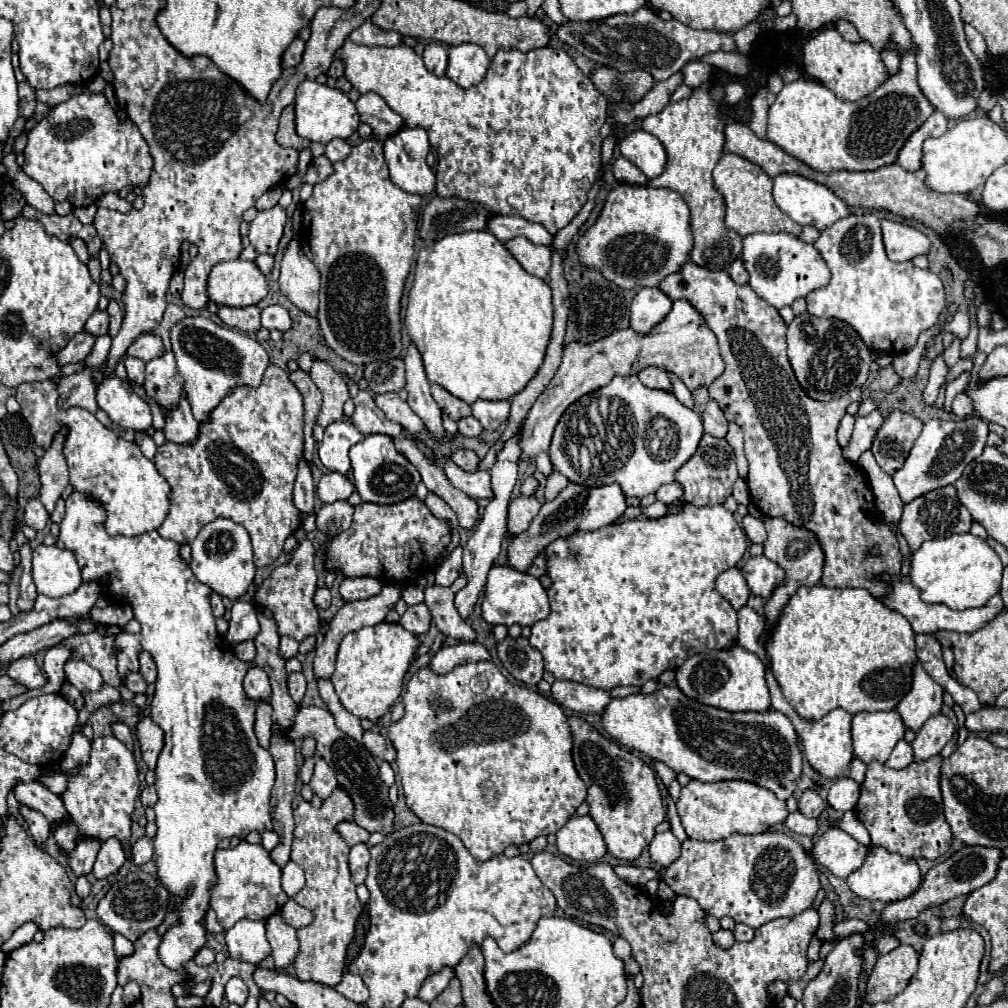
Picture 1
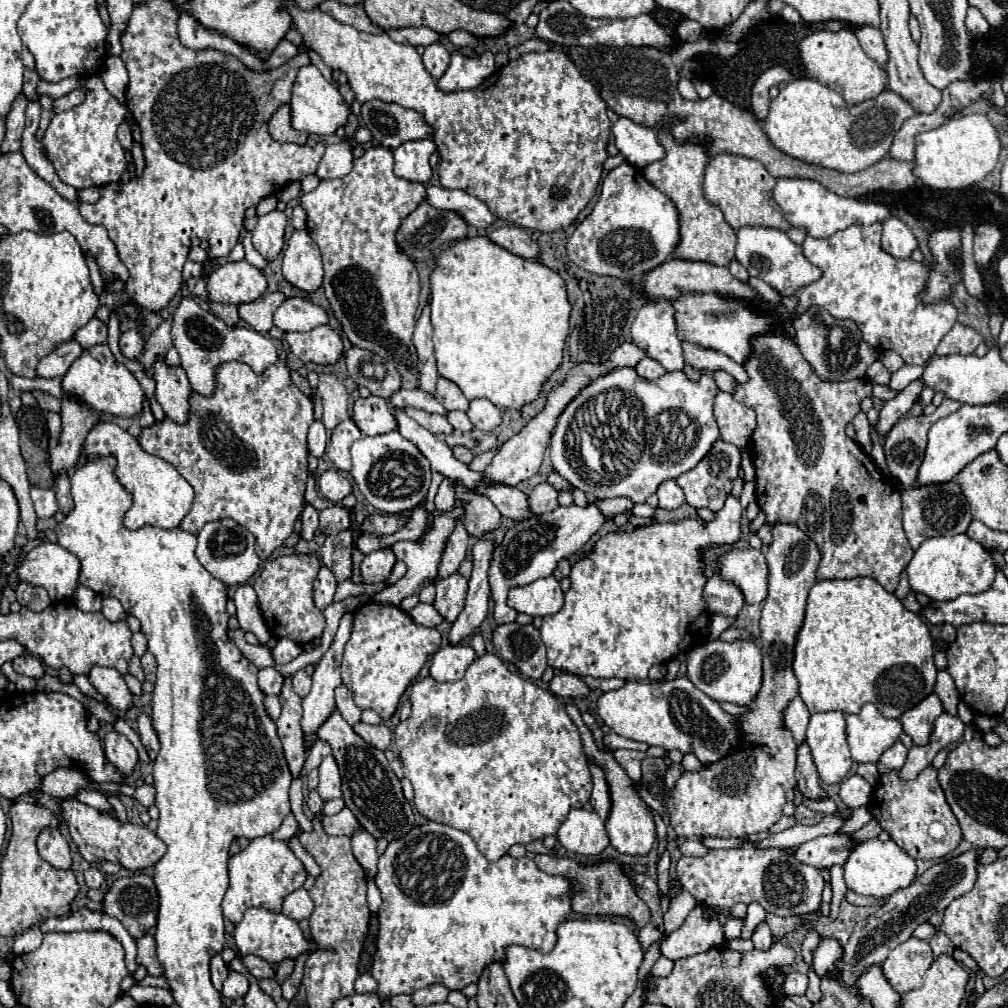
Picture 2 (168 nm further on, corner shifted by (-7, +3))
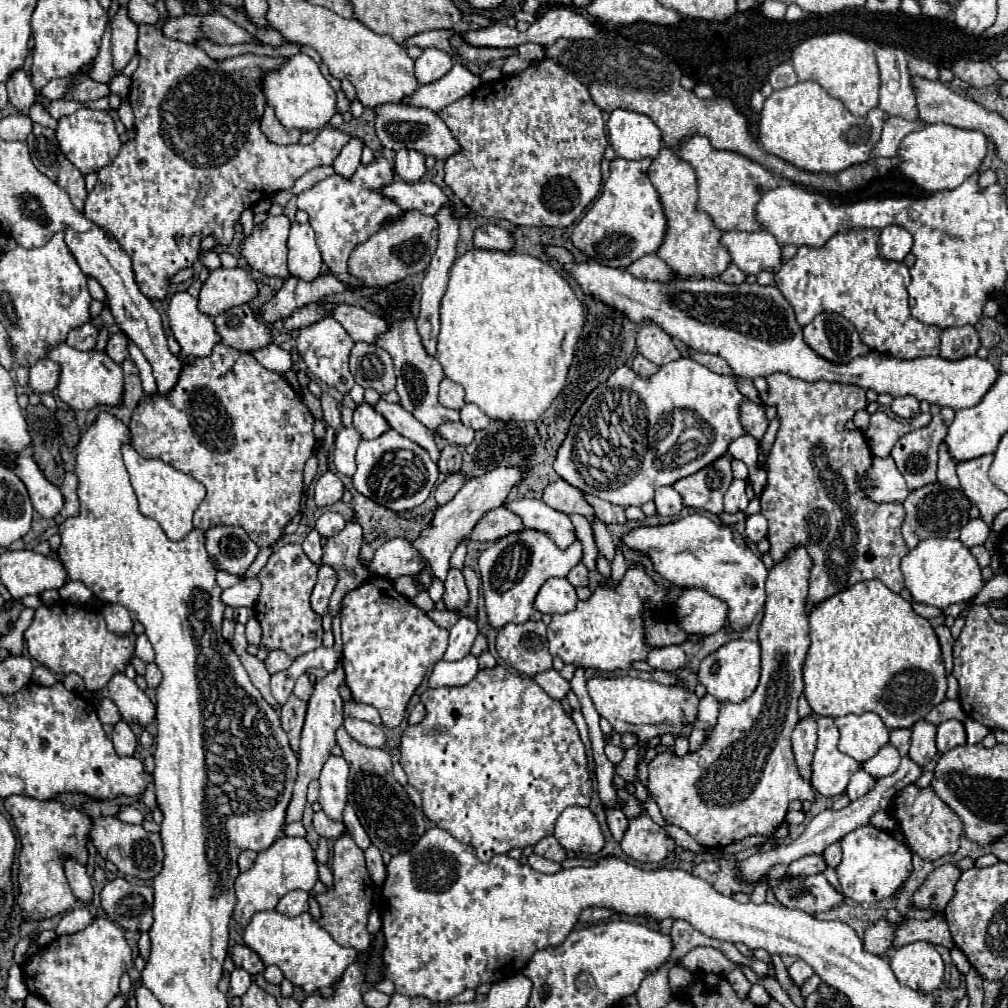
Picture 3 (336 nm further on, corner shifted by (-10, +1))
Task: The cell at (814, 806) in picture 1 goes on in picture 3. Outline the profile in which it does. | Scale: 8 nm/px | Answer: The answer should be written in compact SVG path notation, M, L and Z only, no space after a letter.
M816 717L800 719L794 733L792 733L792 749L794 759L798 765L798 771L804 781L810 781L810 759L814 759L814 747L816 747Z

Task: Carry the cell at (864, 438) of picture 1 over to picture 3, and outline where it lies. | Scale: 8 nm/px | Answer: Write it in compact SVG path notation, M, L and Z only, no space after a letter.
M906 395L906 397L894 397L892 411L900 419L912 419L916 413L920 413L920 403L918 403L918 399L914 399L910 395Z

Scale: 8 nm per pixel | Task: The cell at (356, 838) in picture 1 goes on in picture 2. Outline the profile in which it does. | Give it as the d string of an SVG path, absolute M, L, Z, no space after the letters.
M345 807L343 811L339 811L337 815L321 815L319 817L323 823L323 831L327 835L351 835L355 829L359 829L359 821L355 821L353 813Z

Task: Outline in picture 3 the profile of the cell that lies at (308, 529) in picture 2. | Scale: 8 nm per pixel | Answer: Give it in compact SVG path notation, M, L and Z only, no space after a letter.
M312 529L312 531L308 533L308 537L306 537L304 543L302 543L302 549L304 549L304 553L306 553L314 563L322 565L322 561L320 561L320 557L322 557L322 545L320 545L320 535L318 535L316 529Z

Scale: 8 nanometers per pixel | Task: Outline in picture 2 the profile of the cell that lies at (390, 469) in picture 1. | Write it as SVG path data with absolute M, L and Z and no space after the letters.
M389 431L375 437L361 437L351 447L353 469L351 477L357 483L365 499L381 513L397 515L415 509L425 497L431 485L431 467L427 457L407 441L399 431Z

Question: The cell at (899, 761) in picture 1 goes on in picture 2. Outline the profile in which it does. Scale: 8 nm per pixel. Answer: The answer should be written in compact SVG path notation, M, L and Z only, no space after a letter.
M895 741L895 743L879 757L879 761L877 761L877 771L879 771L881 775L885 775L885 773L891 773L891 771L895 771L895 769L901 769L903 763L905 763L905 759L907 759L907 747L905 747L901 741Z

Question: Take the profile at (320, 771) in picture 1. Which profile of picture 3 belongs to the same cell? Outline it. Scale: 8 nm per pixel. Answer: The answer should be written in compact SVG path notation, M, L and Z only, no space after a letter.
M330 757L320 773L320 805L330 819L342 819L348 795L348 763L344 757Z

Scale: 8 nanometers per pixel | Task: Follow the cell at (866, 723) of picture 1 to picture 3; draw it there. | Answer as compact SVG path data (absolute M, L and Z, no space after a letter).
M878 713L838 717L836 725L840 729L838 749L858 763L872 759L890 741L890 729L882 723Z

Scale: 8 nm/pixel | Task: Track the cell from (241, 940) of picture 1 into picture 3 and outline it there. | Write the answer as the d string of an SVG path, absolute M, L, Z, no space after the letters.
M258 911L250 925L244 929L244 943L260 955L264 965L278 965L292 985L312 995L316 989L328 997L332 995L332 983L342 977L342 971L356 961L358 953L348 947L340 947L314 919L310 913L302 913L294 919L278 911Z

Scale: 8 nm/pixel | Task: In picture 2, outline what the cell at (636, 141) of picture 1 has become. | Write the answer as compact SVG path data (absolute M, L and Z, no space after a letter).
M619 117L613 127L615 147L627 159L627 163L643 169L649 163L663 159L663 147L657 141L657 133L627 117Z

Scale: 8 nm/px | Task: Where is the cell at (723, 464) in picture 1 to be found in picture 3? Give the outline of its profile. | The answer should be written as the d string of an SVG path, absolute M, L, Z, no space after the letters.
M722 455L722 459L710 463L710 467L674 483L674 489L682 495L684 505L696 511L722 513L722 497L734 479L730 463L732 457Z

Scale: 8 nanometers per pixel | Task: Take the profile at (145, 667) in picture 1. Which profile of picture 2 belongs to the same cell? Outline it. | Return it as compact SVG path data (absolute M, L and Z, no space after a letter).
M147 651L143 657L141 657L141 665L143 665L143 671L145 671L145 677L147 681L155 681L155 673L157 673L157 663L155 663L155 657Z

